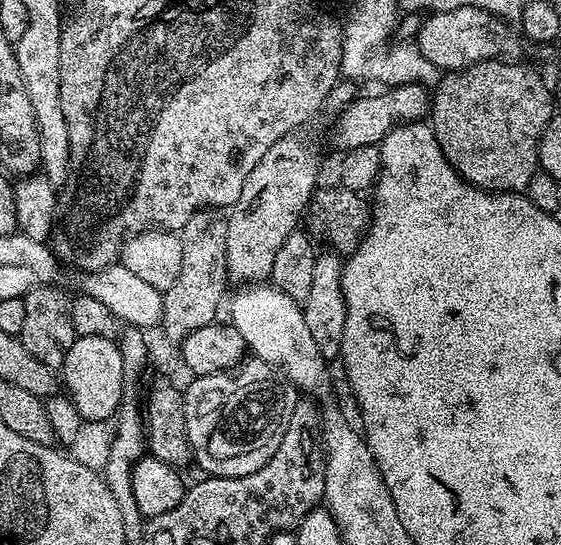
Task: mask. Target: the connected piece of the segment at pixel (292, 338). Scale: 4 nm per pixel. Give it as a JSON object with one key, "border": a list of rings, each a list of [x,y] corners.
{"border":[[[242,286],[231,300],[229,297],[229,323],[240,330],[240,338],[244,338],[247,349],[255,352],[264,363],[279,368],[295,389],[303,388],[306,394],[320,391],[326,384],[328,364],[322,359],[320,350],[316,350],[316,342],[304,322],[299,301],[288,298],[288,294],[276,287],[262,287],[266,286]]]}

